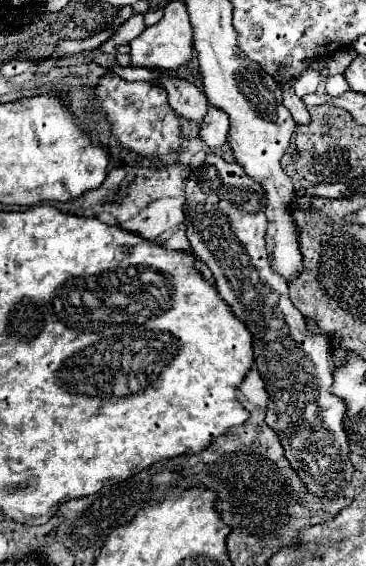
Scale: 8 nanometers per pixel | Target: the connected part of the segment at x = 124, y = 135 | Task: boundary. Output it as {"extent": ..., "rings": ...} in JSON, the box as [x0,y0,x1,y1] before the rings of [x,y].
{"extent":[97,74,183,156],"rings":[[[115,74],[101,78],[97,90],[99,106],[107,112],[111,120],[113,136],[127,148],[145,156],[165,156],[177,152],[183,144],[181,128],[175,118],[173,108],[167,104],[167,94],[159,86],[149,82],[127,82]]]}

